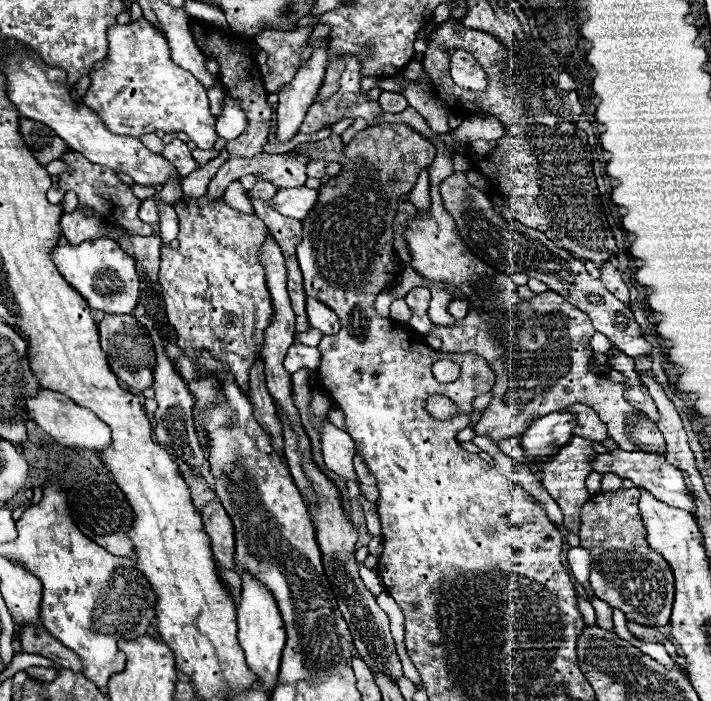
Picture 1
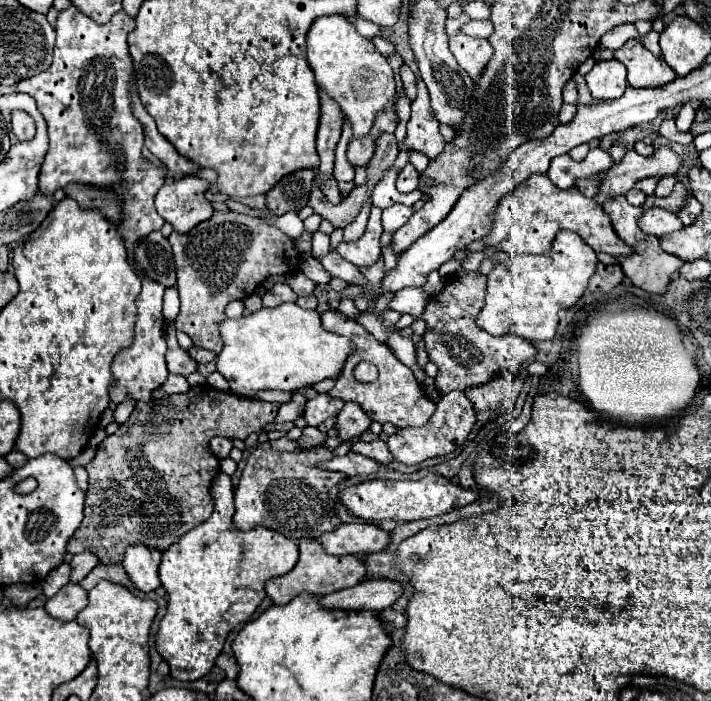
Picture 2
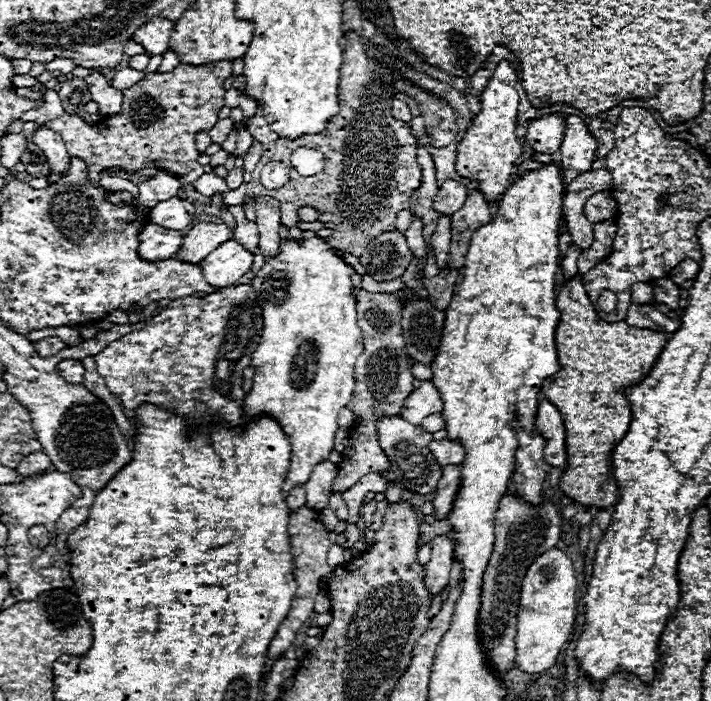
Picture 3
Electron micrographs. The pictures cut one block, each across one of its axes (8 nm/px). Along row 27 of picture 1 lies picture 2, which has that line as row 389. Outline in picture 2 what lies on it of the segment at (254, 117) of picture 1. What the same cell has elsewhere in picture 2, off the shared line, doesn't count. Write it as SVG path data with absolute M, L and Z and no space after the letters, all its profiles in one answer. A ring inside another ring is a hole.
M208 384L194 386L184 394L172 394L168 398L136 402L132 416L110 434L100 446L88 470L88 492L84 506L84 520L76 534L68 540L66 550L78 554L92 550L102 564L120 564L124 552L132 544L144 544L148 548L166 550L178 542L186 532L206 522L214 510L210 498L210 484L220 472L216 456L208 450L208 442L214 436L246 440L252 432L262 432L266 424L274 422L280 404L260 402L254 398L240 398L228 392L212 390Z

